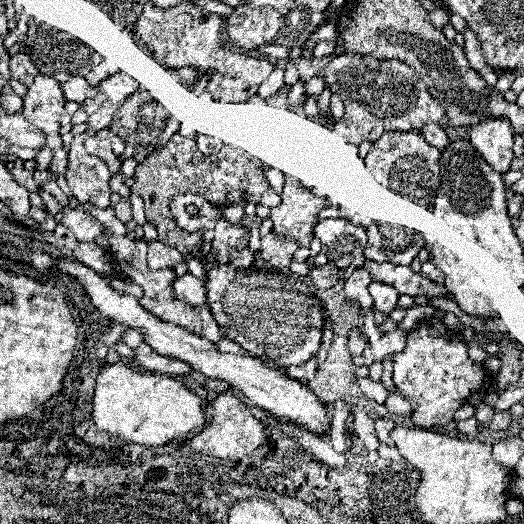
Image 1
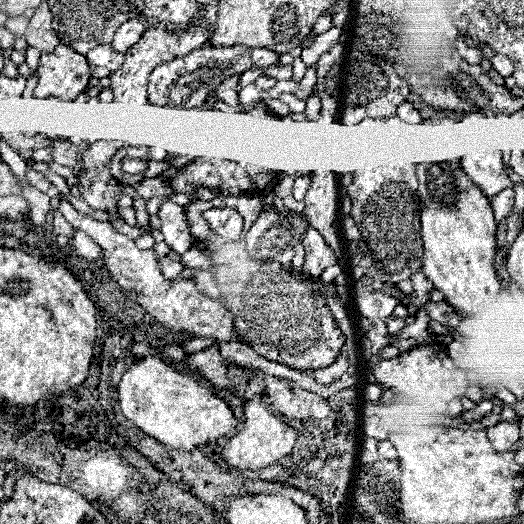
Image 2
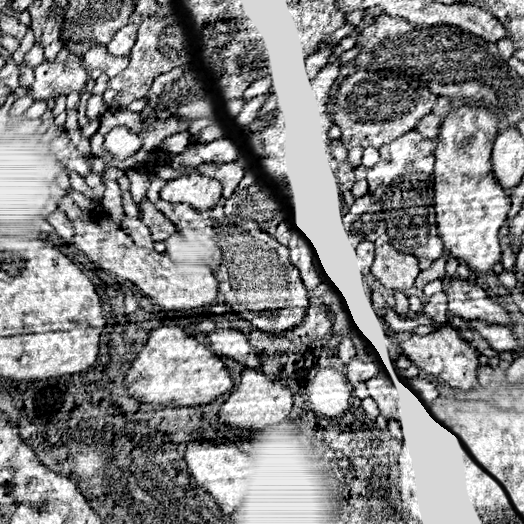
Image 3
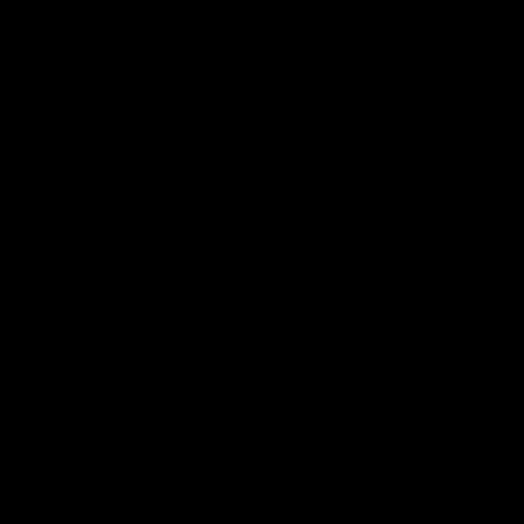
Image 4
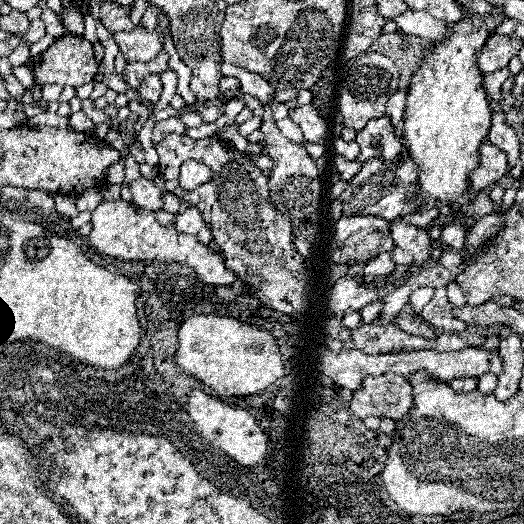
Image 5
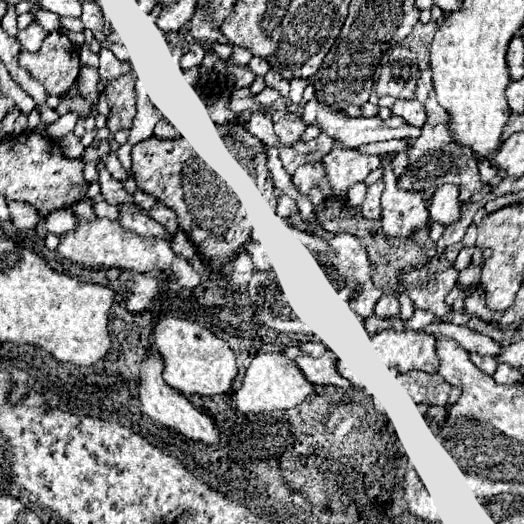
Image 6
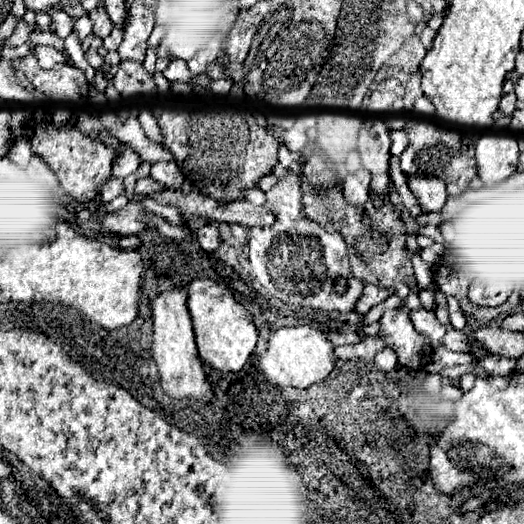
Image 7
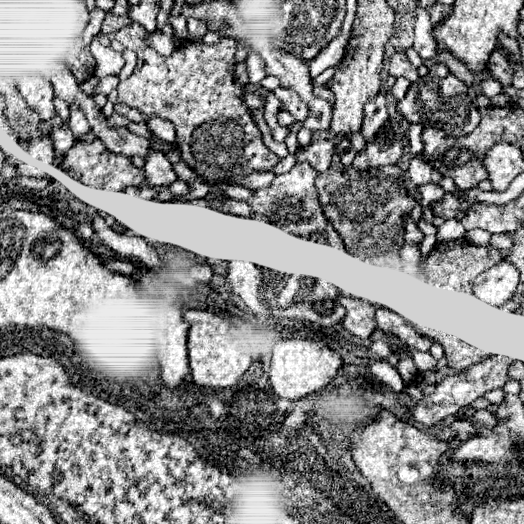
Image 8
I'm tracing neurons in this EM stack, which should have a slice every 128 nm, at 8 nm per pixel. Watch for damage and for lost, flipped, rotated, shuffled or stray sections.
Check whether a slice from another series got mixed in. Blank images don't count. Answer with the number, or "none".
none

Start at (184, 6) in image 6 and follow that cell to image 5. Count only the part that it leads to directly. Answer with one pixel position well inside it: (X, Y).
(138, 47)

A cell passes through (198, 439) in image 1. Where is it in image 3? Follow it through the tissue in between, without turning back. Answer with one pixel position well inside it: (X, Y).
(256, 403)

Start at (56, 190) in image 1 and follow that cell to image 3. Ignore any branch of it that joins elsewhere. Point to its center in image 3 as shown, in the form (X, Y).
(173, 286)

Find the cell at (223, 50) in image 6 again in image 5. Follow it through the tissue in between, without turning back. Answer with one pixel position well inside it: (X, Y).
(254, 85)

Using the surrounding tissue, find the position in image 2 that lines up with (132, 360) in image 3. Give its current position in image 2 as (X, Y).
(135, 380)

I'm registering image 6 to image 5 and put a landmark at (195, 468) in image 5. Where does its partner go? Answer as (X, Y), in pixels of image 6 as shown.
(168, 472)

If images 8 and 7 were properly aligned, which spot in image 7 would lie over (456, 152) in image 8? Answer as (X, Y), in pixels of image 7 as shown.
(451, 146)

